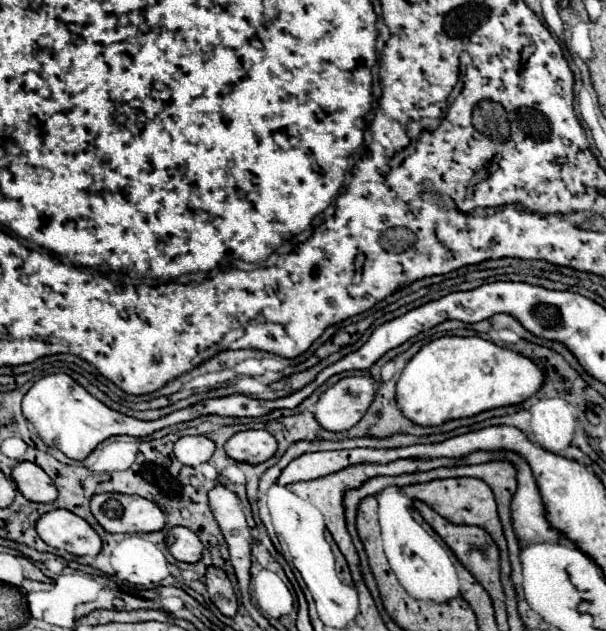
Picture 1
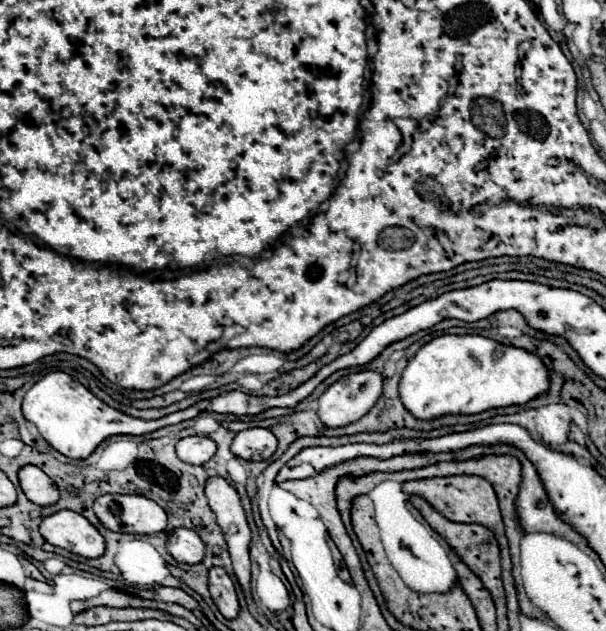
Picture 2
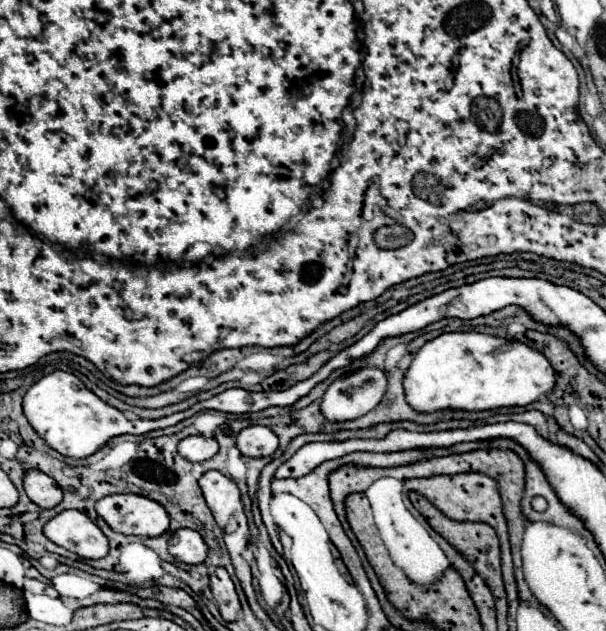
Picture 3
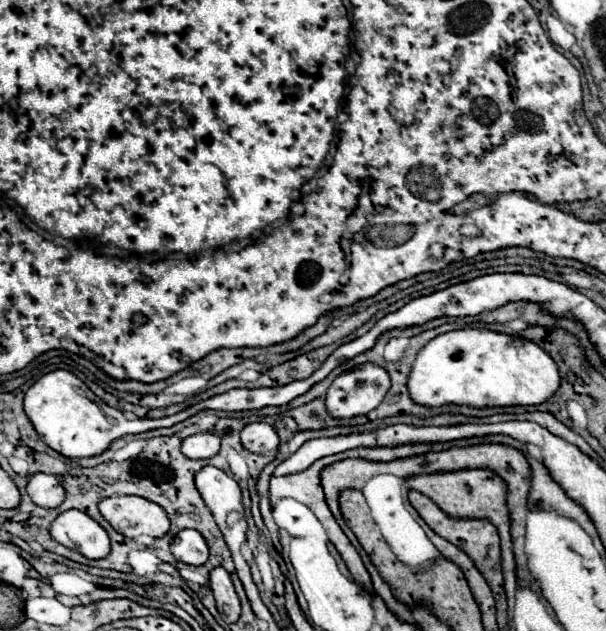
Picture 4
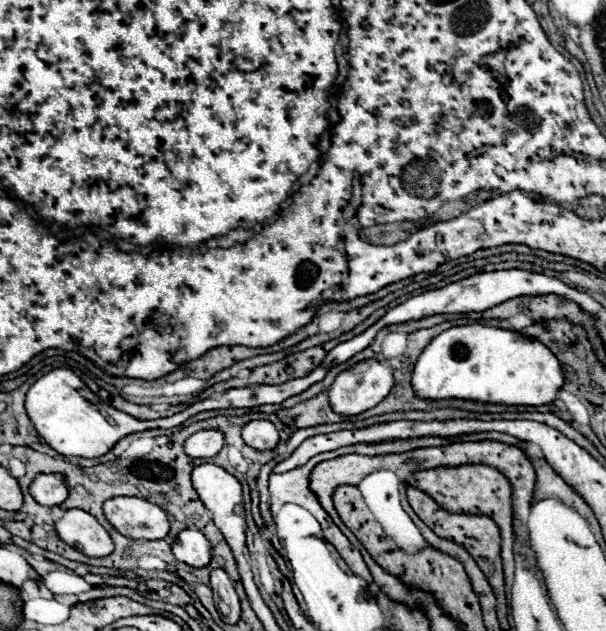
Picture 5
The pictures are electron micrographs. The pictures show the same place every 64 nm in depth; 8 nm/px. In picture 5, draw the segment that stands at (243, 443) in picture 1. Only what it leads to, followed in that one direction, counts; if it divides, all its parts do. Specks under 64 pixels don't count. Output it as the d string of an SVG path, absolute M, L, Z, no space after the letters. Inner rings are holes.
M252 420L242 428L242 440L254 450L272 450L280 442L280 436L272 422Z

